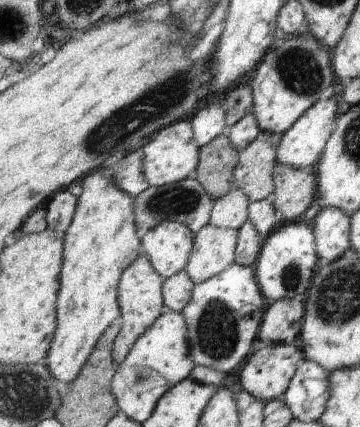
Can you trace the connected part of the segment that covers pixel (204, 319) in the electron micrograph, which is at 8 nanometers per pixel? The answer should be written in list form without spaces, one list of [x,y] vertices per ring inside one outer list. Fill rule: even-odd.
[[[236,263],[219,276],[195,284],[191,302],[182,312],[188,326],[191,357],[196,365],[191,380],[221,388],[225,373],[230,373],[252,355],[253,340],[269,308],[257,280],[254,267],[245,268]]]

